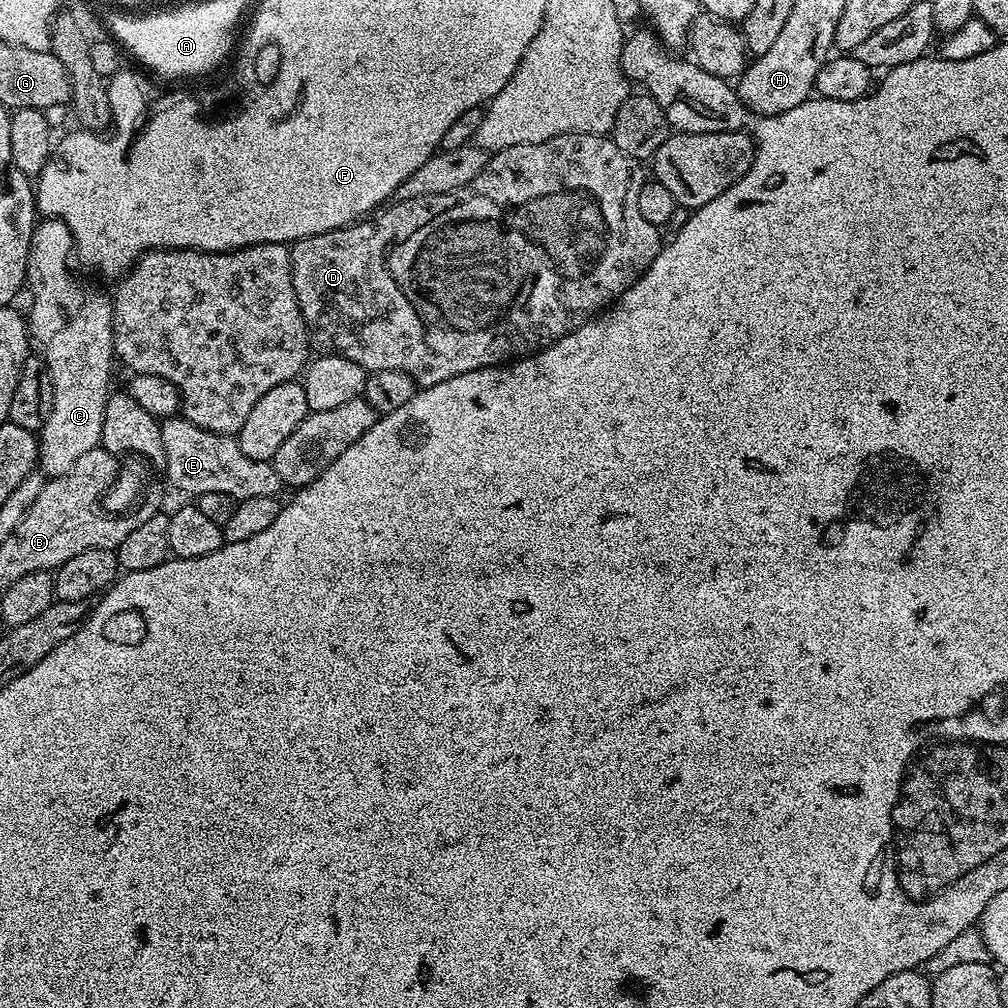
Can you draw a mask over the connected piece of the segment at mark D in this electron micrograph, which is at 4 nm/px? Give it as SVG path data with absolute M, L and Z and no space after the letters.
M581 132L558 134L546 142L510 146L501 152L491 153L482 174L478 174L470 186L462 186L462 190L426 198L396 200L379 214L361 219L347 228L335 228L295 241L290 248L294 294L298 298L302 318L308 323L311 343L315 347L317 344L325 353L358 362L367 373L402 370L402 374L410 374L410 378L420 388L429 388L438 382L458 378L458 374L470 374L470 370L503 366L549 348L566 334L578 330L593 316L599 316L648 269L650 262L654 262L660 253L661 229L646 222L646 218L642 218L638 211L638 190L646 179L646 172L640 168L643 168L641 161L622 154L611 135Z

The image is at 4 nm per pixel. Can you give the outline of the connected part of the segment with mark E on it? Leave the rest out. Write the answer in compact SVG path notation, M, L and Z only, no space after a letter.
M183 418L165 419L160 429L164 447L163 467L168 468L168 480L178 491L189 492L192 498L202 494L230 494L238 502L246 498L281 495L278 470L274 470L269 461L246 458L239 439L202 430Z

